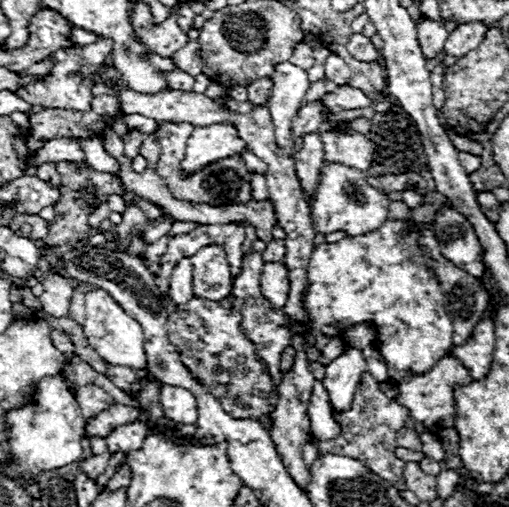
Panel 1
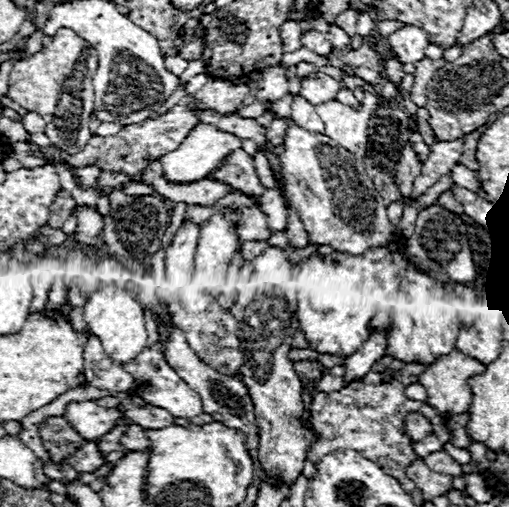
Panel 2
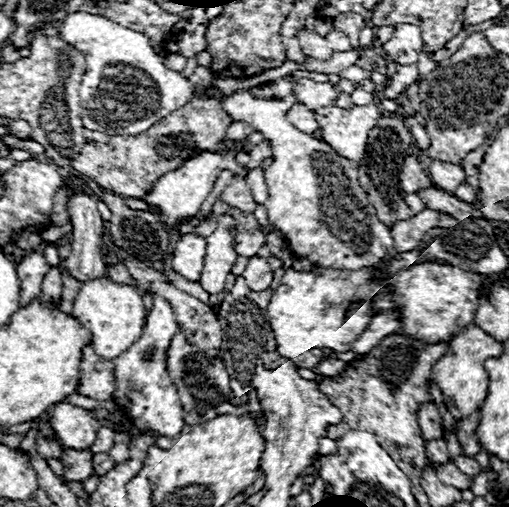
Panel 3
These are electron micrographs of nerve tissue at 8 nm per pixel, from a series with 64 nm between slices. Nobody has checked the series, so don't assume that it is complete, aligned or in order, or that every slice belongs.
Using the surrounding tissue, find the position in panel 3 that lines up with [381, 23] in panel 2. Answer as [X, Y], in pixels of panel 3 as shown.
[383, 27]

